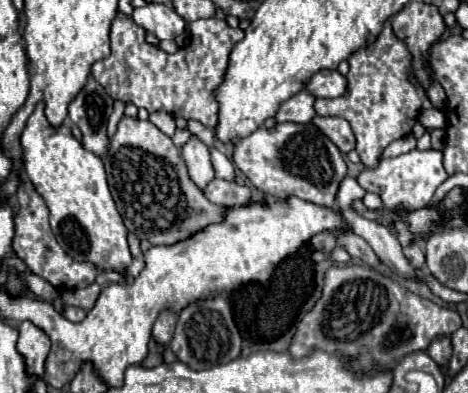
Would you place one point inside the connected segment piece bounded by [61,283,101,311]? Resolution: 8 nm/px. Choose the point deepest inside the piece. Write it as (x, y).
(85, 298)

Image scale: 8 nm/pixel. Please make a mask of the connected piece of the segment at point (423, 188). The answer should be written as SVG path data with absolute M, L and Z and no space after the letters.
M429 149L429 151L409 151L405 155L399 157L391 157L391 159L383 159L379 163L379 167L375 169L363 169L357 175L357 183L369 191L369 193L377 193L383 201L383 209L395 215L403 215L415 209L421 209L427 205L427 201L433 197L435 189L447 179L449 175L443 169L443 155L441 151Z

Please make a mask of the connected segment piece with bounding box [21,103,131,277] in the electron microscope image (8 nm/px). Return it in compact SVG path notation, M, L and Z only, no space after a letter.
M39 103L21 133L23 165L29 181L43 197L49 209L49 221L57 243L71 255L73 261L89 261L97 271L117 271L125 277L131 253L127 247L127 229L111 197L105 167L99 157L87 153L83 145L73 139L69 127L53 129Z

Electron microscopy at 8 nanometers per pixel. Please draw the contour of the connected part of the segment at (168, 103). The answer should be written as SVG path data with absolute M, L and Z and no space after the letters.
M119 13L111 25L111 55L107 59L97 61L93 65L91 75L95 77L95 81L99 81L99 85L105 85L105 91L111 97L117 97L125 103L135 103L137 107L145 107L149 113L167 111L173 117L197 119L205 127L213 129L217 123L217 113L219 113L219 103L215 99L215 93L217 93L217 87L223 83L233 45L243 39L243 29L233 29L227 25L225 19L211 17L191 22L189 31L190 43L186 47L181 47L177 53L169 55L161 51L159 47L149 45L145 41L145 31L139 29L139 25L135 25L131 17L125 17L123 13Z

